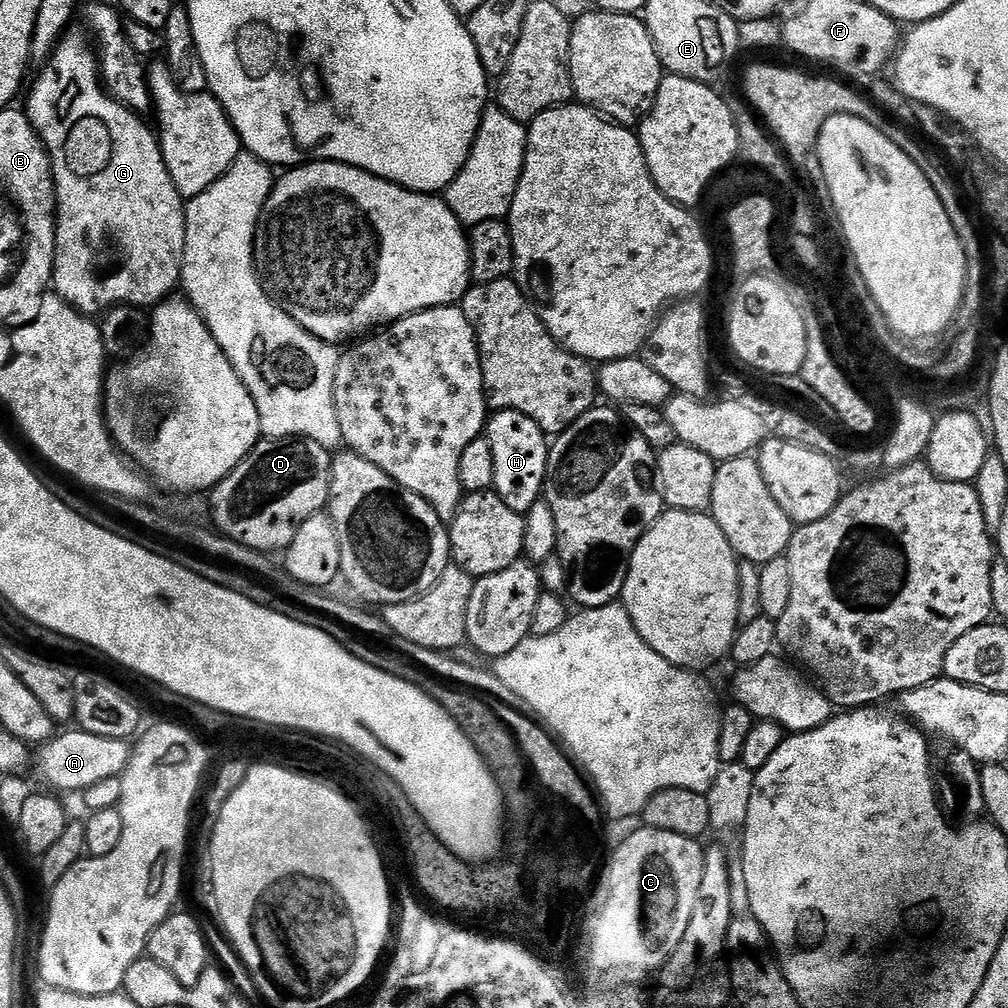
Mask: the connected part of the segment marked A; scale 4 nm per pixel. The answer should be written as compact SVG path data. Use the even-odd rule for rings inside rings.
M74 728L72 732L52 737L39 747L38 772L54 788L55 791L84 791L103 778L120 776L131 756L131 747L125 740L102 738Z

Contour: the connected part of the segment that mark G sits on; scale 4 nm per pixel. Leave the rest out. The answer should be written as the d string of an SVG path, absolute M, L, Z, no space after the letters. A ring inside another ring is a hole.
M69 30L61 36L60 40L56 43L56 49L52 51L52 55L48 57L47 60L43 61L42 67L44 68L40 72L40 77L32 84L32 93L28 96L28 106L26 106L26 113L28 115L30 123L33 124L34 130L40 135L42 142L45 144L46 150L49 152L49 158L52 159L53 166L53 178L57 186L57 216L56 216L56 226L57 226L57 252L56 261L54 262L53 268L53 278L52 283L54 285L55 295L60 296L67 303L76 308L79 312L85 314L96 314L92 312L100 312L99 314L107 313L109 308L117 308L119 304L130 304L133 308L139 308L141 310L151 309L153 306L160 303L161 300L169 299L173 295L172 292L181 287L182 281L180 275L182 274L182 266L184 265L184 247L186 246L186 226L184 225L184 205L185 201L182 199L180 191L174 186L174 182L170 178L170 170L166 170L166 162L164 161L164 155L160 149L160 141L158 139L157 133L152 132L143 124L141 117L137 113L133 112L131 108L128 108L124 104L119 104L116 101L115 96L108 95L103 83L102 77L100 75L100 65L98 63L97 53L94 51L94 44L87 35L83 36L80 32L75 32L75 30Z

